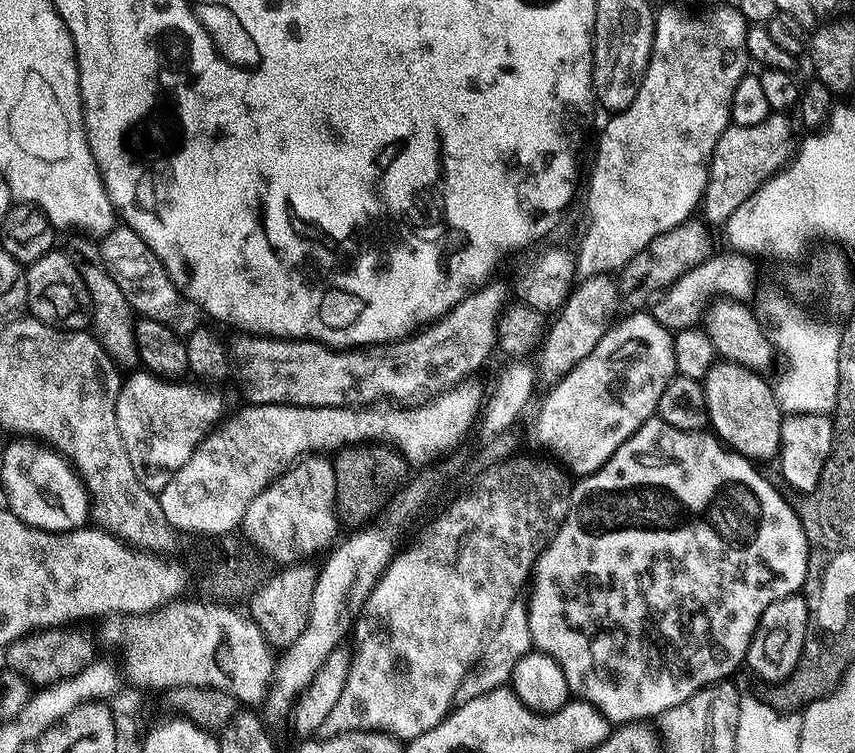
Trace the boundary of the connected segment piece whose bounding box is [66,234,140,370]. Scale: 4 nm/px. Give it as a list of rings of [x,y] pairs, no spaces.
[[[72,234],[68,240],[66,254],[70,262],[82,274],[82,282],[86,282],[86,290],[90,290],[90,302],[92,303],[91,331],[96,341],[106,350],[106,354],[121,369],[132,370],[140,364],[138,358],[138,346],[134,342],[134,313],[131,306],[126,302],[126,294],[118,290],[118,282],[114,282],[112,275],[104,264],[103,247],[91,235]]]

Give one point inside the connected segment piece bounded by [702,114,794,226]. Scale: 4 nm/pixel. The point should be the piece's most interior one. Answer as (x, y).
(746, 156)

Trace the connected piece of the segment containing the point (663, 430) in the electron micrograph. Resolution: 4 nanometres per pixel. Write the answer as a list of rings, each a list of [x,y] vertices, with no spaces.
[[[653,418],[645,422],[622,446],[618,446],[616,453],[597,472],[591,472],[589,476],[577,479],[573,483],[572,505],[568,511],[568,516],[562,522],[562,526],[556,529],[556,537],[550,541],[548,549],[537,557],[534,575],[530,580],[530,588],[533,588],[532,600],[529,599],[527,601],[528,613],[530,614],[530,634],[532,635],[533,645],[539,651],[546,653],[550,658],[554,658],[558,662],[558,666],[562,666],[562,674],[566,674],[569,693],[573,697],[585,700],[586,703],[594,705],[607,718],[609,725],[619,726],[621,724],[651,721],[653,718],[659,718],[666,710],[670,710],[674,706],[686,702],[686,698],[698,694],[698,690],[708,688],[711,684],[719,684],[727,681],[731,677],[728,675],[739,664],[743,665],[748,659],[748,647],[752,641],[754,630],[762,618],[762,610],[766,610],[766,606],[770,606],[770,602],[778,602],[778,598],[795,596],[803,589],[804,579],[808,573],[808,539],[800,525],[800,515],[798,515],[791,503],[788,505],[784,501],[783,494],[756,468],[759,467],[753,461],[729,450],[711,431],[683,432],[682,430],[674,430],[674,426],[670,426],[658,418]]]

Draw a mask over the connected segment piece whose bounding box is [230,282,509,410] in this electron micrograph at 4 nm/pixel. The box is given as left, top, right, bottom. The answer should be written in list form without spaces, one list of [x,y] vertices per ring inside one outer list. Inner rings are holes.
[[[489,282],[483,288],[477,288],[458,306],[454,306],[450,312],[440,319],[432,321],[431,324],[415,331],[411,336],[404,336],[400,340],[390,340],[386,344],[370,344],[358,348],[330,348],[327,344],[319,344],[317,340],[286,340],[283,338],[273,338],[270,336],[258,336],[255,334],[237,335],[236,341],[231,341],[230,352],[234,357],[234,364],[240,367],[240,380],[244,383],[246,392],[253,405],[258,404],[289,404],[295,408],[350,408],[359,409],[361,406],[376,406],[379,400],[405,400],[408,406],[424,406],[429,401],[449,392],[458,384],[463,384],[469,379],[471,372],[476,372],[488,360],[488,355],[496,348],[496,324],[500,320],[500,313],[509,299],[508,292],[497,282]]]

